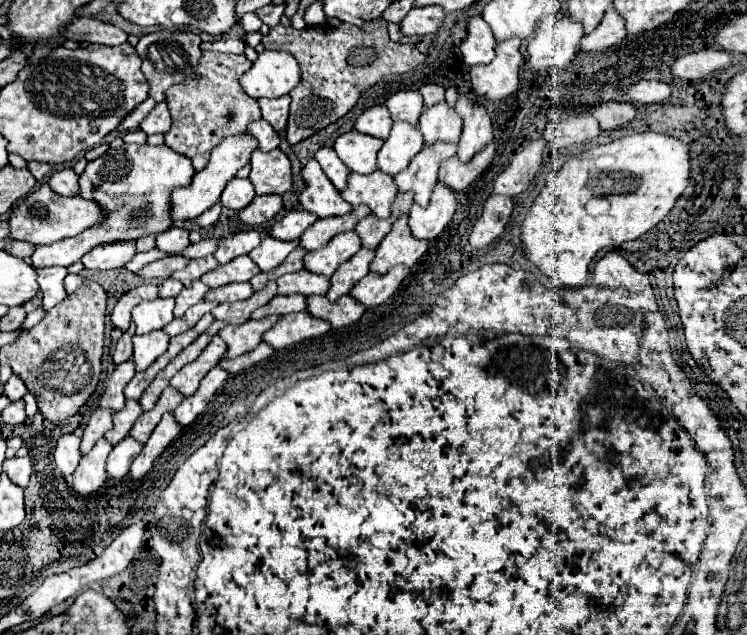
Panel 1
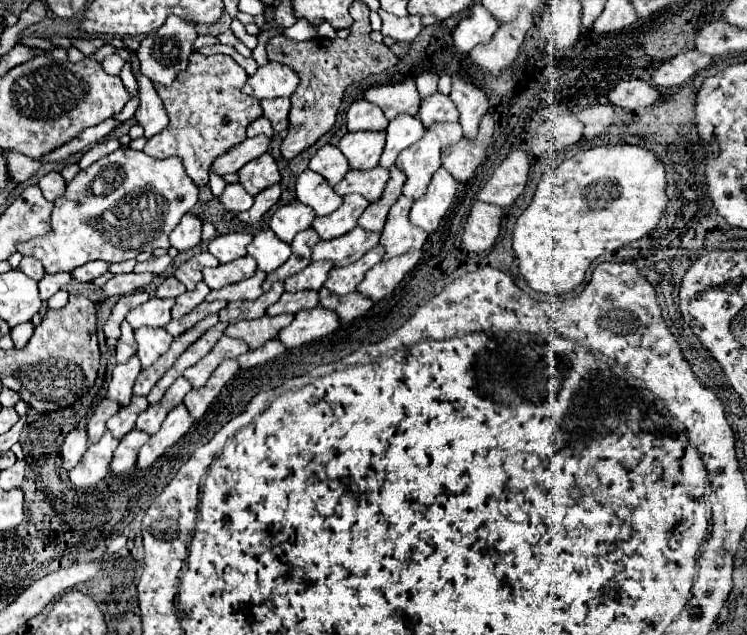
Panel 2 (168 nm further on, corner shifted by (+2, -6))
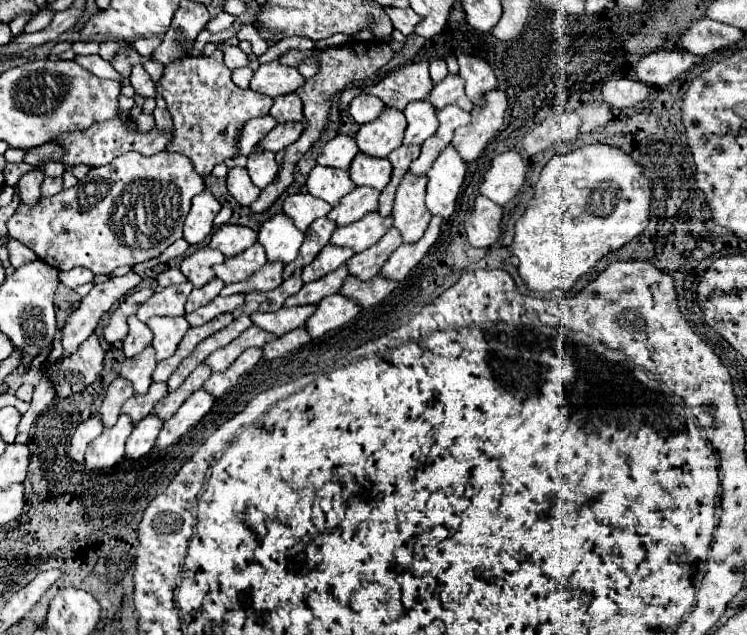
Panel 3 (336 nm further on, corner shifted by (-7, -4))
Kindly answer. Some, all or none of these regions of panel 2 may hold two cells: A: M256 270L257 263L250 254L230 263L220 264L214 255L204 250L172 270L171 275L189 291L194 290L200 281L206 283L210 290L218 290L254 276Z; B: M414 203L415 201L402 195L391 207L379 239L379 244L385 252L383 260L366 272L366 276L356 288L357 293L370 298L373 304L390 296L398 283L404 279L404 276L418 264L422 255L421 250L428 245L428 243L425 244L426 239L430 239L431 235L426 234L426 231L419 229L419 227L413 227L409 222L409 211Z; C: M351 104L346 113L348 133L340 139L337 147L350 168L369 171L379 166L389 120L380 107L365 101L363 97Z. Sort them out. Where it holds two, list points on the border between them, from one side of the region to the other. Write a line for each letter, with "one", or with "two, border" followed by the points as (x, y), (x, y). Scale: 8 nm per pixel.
A: two, border (221, 264), (206, 267), (201, 272), (203, 280)
B: two, border (420, 250), (409, 250), (388, 260), (382, 260)
C: two, border (348, 132), (358, 130), (382, 130), (384, 132)

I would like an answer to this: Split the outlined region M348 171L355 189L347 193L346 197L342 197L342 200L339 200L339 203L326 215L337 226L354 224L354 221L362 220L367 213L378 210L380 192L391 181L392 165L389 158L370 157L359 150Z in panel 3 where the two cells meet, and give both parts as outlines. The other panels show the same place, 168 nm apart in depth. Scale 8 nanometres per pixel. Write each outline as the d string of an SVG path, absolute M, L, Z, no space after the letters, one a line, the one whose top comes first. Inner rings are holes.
M359 150L348 171L355 186L365 185L381 192L391 181L392 165L389 158L370 157Z
M365 185L355 186L326 216L337 226L354 224L354 221L362 220L367 213L378 210L379 196L377 189Z

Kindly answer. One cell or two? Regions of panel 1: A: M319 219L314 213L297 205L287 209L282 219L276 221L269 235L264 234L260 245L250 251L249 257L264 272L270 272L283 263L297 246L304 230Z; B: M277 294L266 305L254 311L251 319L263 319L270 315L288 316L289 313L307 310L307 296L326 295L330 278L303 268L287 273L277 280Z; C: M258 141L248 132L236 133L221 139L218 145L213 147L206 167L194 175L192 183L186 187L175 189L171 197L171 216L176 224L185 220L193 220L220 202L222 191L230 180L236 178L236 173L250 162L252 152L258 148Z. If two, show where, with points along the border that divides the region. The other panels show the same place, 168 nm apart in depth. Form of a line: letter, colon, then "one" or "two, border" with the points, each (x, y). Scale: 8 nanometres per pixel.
A: two, border (269, 234), (280, 240), (298, 240)
B: two, border (277, 294), (299, 292), (306, 296)
C: one

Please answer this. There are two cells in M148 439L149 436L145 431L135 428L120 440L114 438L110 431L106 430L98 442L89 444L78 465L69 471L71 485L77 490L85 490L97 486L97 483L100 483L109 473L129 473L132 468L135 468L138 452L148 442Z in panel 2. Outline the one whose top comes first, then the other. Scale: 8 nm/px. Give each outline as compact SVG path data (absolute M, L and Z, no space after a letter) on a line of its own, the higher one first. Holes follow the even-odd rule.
M132 429L127 435L119 440L118 447L114 450L109 472L115 474L129 473L135 468L137 455L140 448L148 442L149 436L145 431Z
M107 430L98 442L89 444L78 465L68 473L71 485L77 490L97 486L110 473L109 465L118 444L119 439Z

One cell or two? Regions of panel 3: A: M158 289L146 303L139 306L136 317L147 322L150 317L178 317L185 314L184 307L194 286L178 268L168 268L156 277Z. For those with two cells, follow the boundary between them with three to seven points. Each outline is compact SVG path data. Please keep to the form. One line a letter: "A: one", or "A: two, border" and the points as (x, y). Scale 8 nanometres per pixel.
A: two, border (188, 280), (173, 284), (158, 288)

